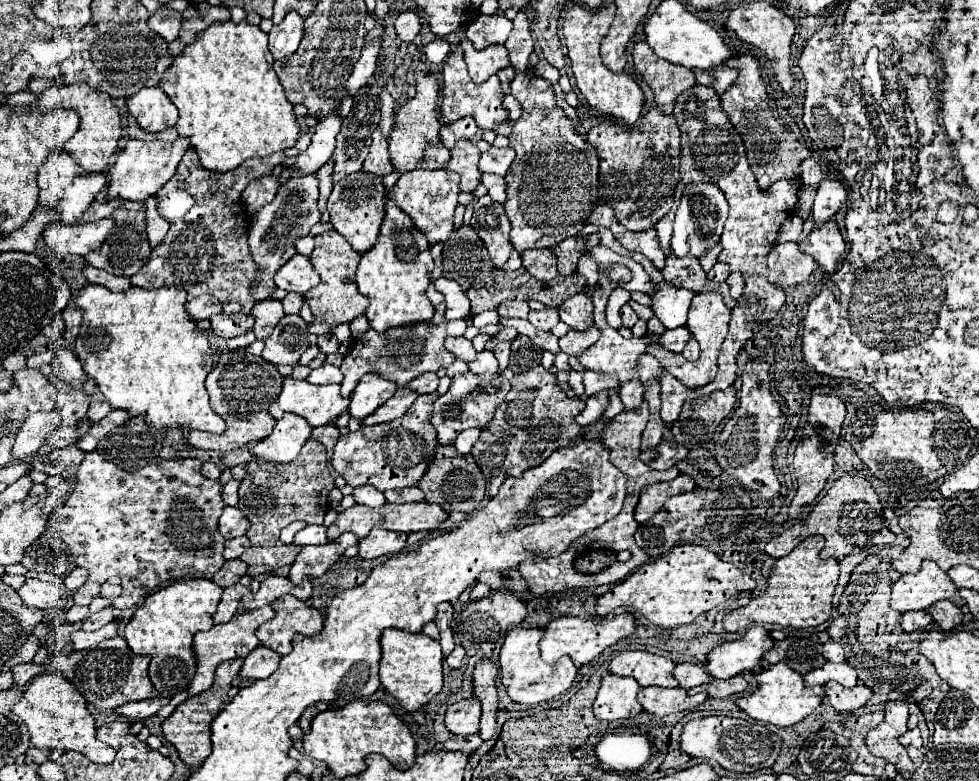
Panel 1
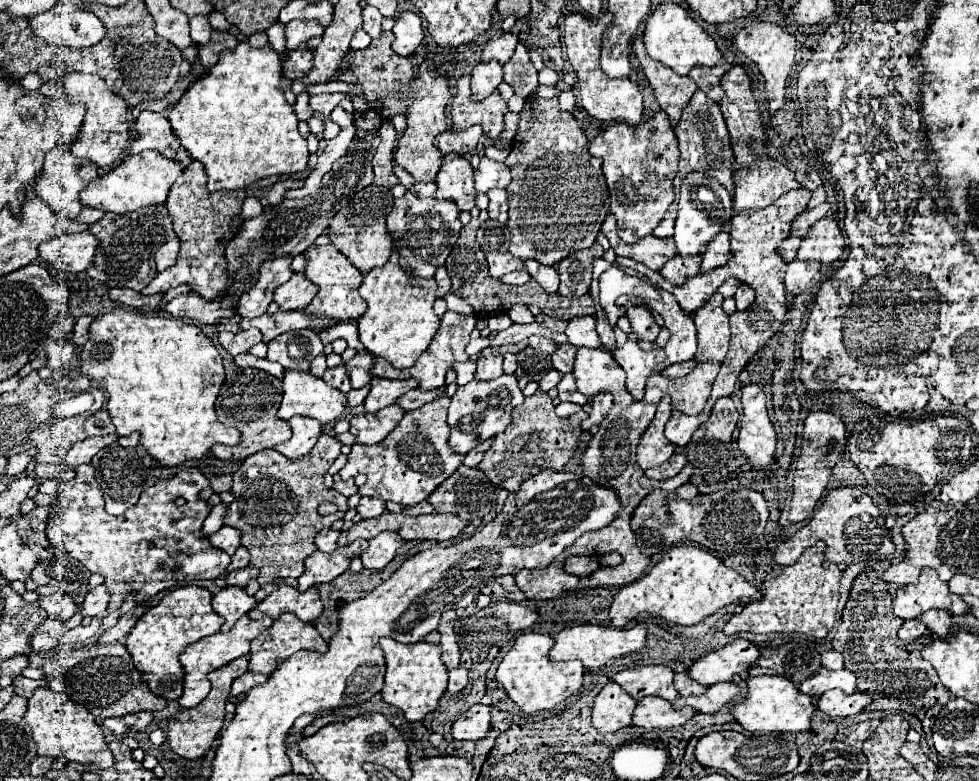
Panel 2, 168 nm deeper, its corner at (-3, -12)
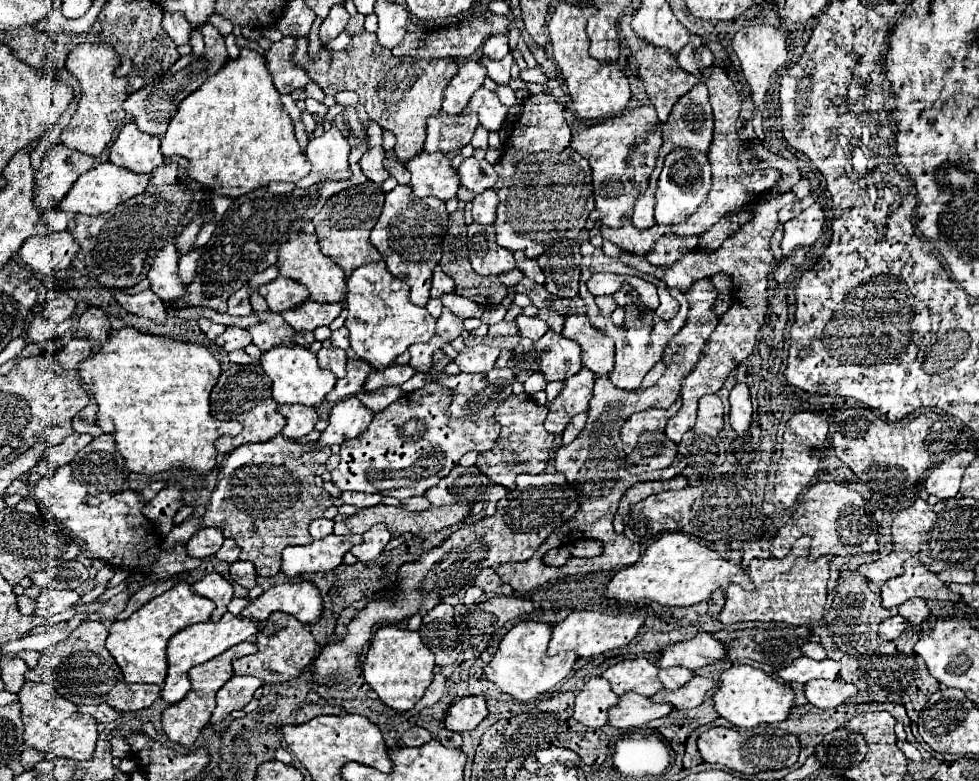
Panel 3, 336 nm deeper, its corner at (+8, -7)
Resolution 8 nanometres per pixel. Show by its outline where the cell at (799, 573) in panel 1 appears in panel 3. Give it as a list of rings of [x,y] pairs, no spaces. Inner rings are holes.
[[[786,555],[784,559],[758,559],[748,565],[750,579],[756,589],[744,591],[738,585],[726,589],[726,605],[720,611],[718,619],[724,625],[738,621],[782,621],[790,625],[808,625],[822,619],[826,605],[826,583],[828,583],[828,559],[820,557],[810,563],[806,557]]]

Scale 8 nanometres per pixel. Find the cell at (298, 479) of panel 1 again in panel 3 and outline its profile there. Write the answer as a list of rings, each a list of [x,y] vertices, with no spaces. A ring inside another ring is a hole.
[[[282,435],[234,449],[220,465],[218,485],[202,517],[202,527],[220,527],[224,537],[234,539],[242,549],[240,559],[252,561],[256,575],[280,573],[282,551],[288,545],[310,543],[308,525],[332,505],[332,495],[316,485],[316,469],[330,455],[330,447],[316,449],[314,443],[284,441]]]

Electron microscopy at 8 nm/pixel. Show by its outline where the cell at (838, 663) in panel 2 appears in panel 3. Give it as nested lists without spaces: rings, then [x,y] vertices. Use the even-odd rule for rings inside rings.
[[[804,643],[802,653],[806,657],[812,657],[812,659],[826,659],[826,651],[824,651],[824,647],[820,643]]]

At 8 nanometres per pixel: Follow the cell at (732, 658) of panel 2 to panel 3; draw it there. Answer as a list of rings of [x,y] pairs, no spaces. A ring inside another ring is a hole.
[[[700,633],[698,637],[694,637],[690,641],[682,641],[682,643],[666,647],[660,655],[658,665],[662,669],[680,665],[690,671],[696,671],[696,669],[712,665],[720,659],[726,659],[726,645],[718,639],[714,639],[710,633]]]

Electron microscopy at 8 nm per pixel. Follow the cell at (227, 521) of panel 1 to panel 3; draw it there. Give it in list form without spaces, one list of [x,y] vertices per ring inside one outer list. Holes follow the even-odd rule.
[[[206,527],[194,533],[194,537],[186,543],[186,549],[192,557],[212,557],[222,547],[222,529],[218,527]]]

